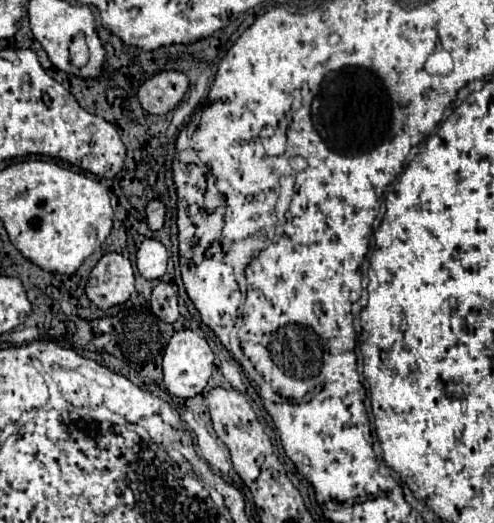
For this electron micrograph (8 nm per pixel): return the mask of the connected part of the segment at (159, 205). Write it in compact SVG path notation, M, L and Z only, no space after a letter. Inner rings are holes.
M151 200L147 204L145 212L147 212L147 226L149 226L149 230L153 230L153 232L161 230L163 224L165 224L165 204L161 200Z

